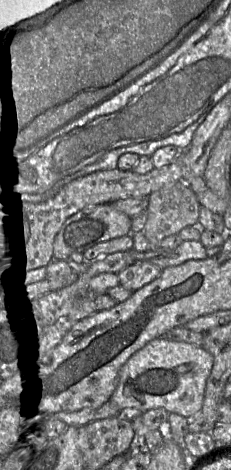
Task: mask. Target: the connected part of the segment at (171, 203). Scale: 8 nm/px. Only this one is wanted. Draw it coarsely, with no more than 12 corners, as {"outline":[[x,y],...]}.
{"outline":[[183,180],[148,196],[151,246],[198,225],[201,205]]}

